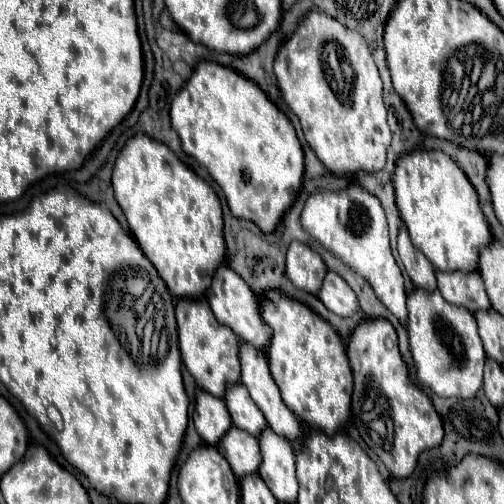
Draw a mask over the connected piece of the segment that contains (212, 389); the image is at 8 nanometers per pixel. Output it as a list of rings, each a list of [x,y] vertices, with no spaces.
[[[180,299],[176,305],[176,321],[180,355],[188,373],[194,377],[200,389],[216,397],[224,397],[228,383],[240,383],[240,339],[232,333],[232,329],[216,321],[206,299]]]

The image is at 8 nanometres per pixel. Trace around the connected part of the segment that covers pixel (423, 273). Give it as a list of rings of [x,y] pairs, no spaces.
[[[404,225],[400,227],[398,235],[398,253],[414,287],[420,287],[424,291],[436,291],[436,275],[434,275],[436,271],[432,263],[424,257],[424,253],[420,253],[420,249],[412,245],[408,229]]]

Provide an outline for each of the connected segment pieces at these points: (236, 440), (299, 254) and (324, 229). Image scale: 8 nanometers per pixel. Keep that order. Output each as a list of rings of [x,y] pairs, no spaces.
[[[232,427],[216,447],[228,459],[236,477],[246,477],[248,473],[258,471],[260,447],[258,447],[258,439],[252,437],[250,433]]]
[[[292,241],[286,255],[286,275],[298,287],[312,295],[320,291],[320,283],[324,281],[326,263],[322,257],[306,243]]]
[[[358,183],[346,187],[340,193],[314,193],[304,207],[302,225],[326,251],[340,257],[358,275],[362,275],[372,285],[378,299],[386,305],[386,309],[390,309],[390,313],[398,317],[400,323],[408,321],[404,279],[390,251],[388,223],[384,211],[374,195],[370,195]]]

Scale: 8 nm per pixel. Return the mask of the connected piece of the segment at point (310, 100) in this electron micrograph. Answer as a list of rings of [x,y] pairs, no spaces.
[[[312,11],[280,47],[274,73],[284,101],[302,125],[308,145],[330,173],[352,177],[358,171],[378,173],[384,169],[392,131],[386,121],[382,81],[360,33],[322,11]]]

